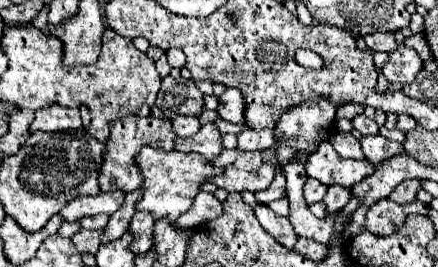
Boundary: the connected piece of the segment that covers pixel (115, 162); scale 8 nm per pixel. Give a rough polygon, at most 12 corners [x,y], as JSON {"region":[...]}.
{"region":[[168,119],[110,123],[98,185],[130,193],[142,185],[134,157],[144,145],[174,149]]}

